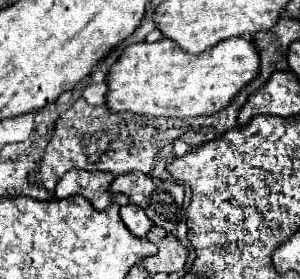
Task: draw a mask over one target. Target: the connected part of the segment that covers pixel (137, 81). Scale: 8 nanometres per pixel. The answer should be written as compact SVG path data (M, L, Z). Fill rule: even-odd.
M245 37L227 39L223 43L217 43L211 47L211 51L205 51L203 55L191 55L181 51L171 39L161 39L157 43L137 43L123 49L119 59L111 65L107 75L107 95L105 103L109 111L129 111L137 115L149 115L149 117L197 117L197 115L213 115L229 105L229 101L239 93L243 85L247 85L259 67L259 57L255 53L255 47Z

